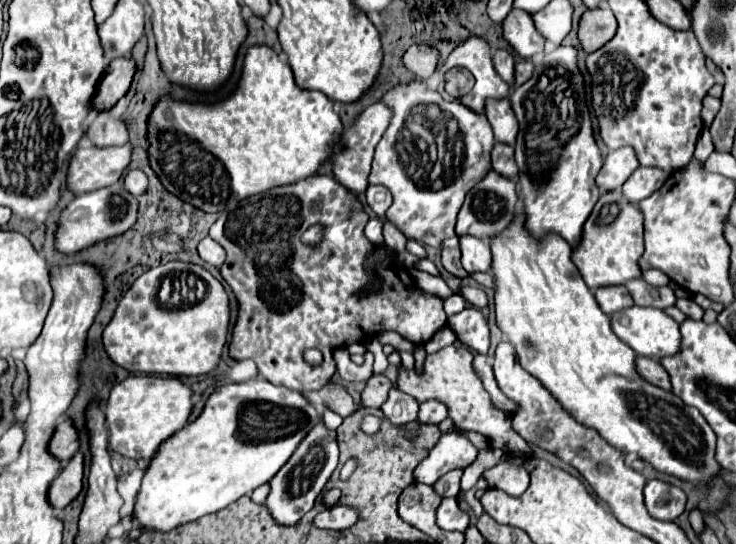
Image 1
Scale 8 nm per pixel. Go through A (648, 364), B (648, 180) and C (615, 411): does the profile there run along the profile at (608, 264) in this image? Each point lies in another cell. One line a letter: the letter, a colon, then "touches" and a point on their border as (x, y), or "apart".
A: apart
B: touches (627, 199)
C: touches (580, 273)

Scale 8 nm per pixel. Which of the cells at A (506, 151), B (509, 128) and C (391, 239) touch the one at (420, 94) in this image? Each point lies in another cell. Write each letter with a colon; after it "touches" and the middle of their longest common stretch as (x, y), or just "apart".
A: touches (490, 156)
B: touches (490, 127)
C: touches (397, 227)

